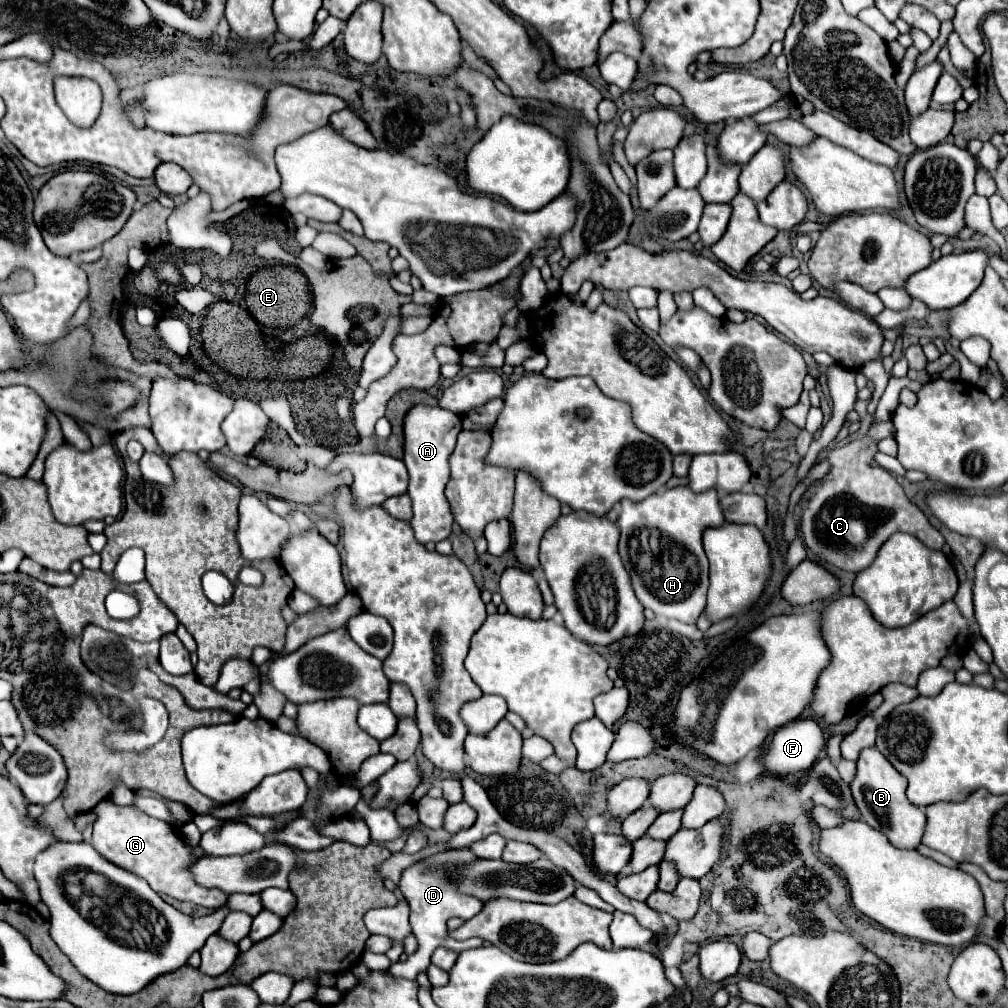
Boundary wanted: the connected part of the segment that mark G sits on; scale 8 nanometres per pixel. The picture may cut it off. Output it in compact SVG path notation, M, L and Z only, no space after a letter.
M108 801L98 803L94 809L98 813L98 819L94 823L92 847L104 859L146 879L154 891L166 893L178 901L192 901L208 909L218 909L218 905L222 905L228 899L224 891L204 889L202 885L194 881L190 867L198 859L190 853L186 841L182 839L182 833L178 837L176 829L170 823L154 819L136 807L122 807L122 805L108 803Z

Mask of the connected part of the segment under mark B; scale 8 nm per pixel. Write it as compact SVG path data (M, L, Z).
M864 749L860 753L858 773L850 789L854 795L854 803L868 825L882 831L892 841L892 845L900 849L918 849L926 827L926 813L908 801L904 777L900 777L900 773L892 769L888 759L880 751Z

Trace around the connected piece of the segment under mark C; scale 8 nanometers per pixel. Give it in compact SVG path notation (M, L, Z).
M876 421L862 439L854 439L842 449L832 449L822 455L832 463L832 469L808 499L800 519L800 535L820 563L858 573L874 561L882 543L896 531L918 537L930 549L940 549L944 545L940 531L934 529L926 515L906 499L896 479L886 469L872 465L878 441L894 437L894 433L896 429L892 421Z

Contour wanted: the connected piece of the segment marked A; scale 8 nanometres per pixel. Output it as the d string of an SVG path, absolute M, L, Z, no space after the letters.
M416 405L408 411L404 419L404 463L410 473L410 487L408 495L412 499L412 519L410 525L414 529L414 535L420 543L428 541L442 541L450 535L454 517L450 513L448 499L444 495L444 487L450 479L450 465L448 459L456 445L456 435L462 431L462 419L454 413L448 413L440 407L428 407L428 405Z

